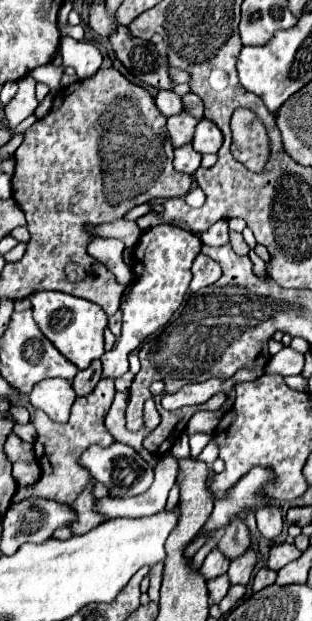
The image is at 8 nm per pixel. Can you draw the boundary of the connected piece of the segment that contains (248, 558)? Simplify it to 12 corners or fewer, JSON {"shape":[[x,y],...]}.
{"shape":[[255,552],[231,560],[231,584],[247,584],[255,568]]}

